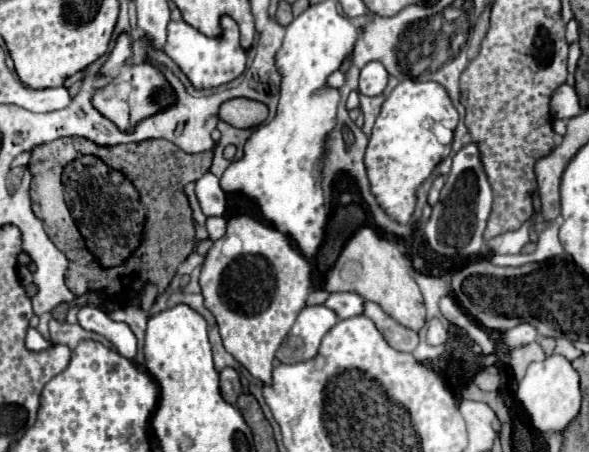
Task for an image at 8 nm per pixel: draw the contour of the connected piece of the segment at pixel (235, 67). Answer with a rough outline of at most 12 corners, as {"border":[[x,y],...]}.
{"border":[[231,17],[223,37],[196,35],[171,20],[163,51],[197,89],[229,83],[245,71]]}

